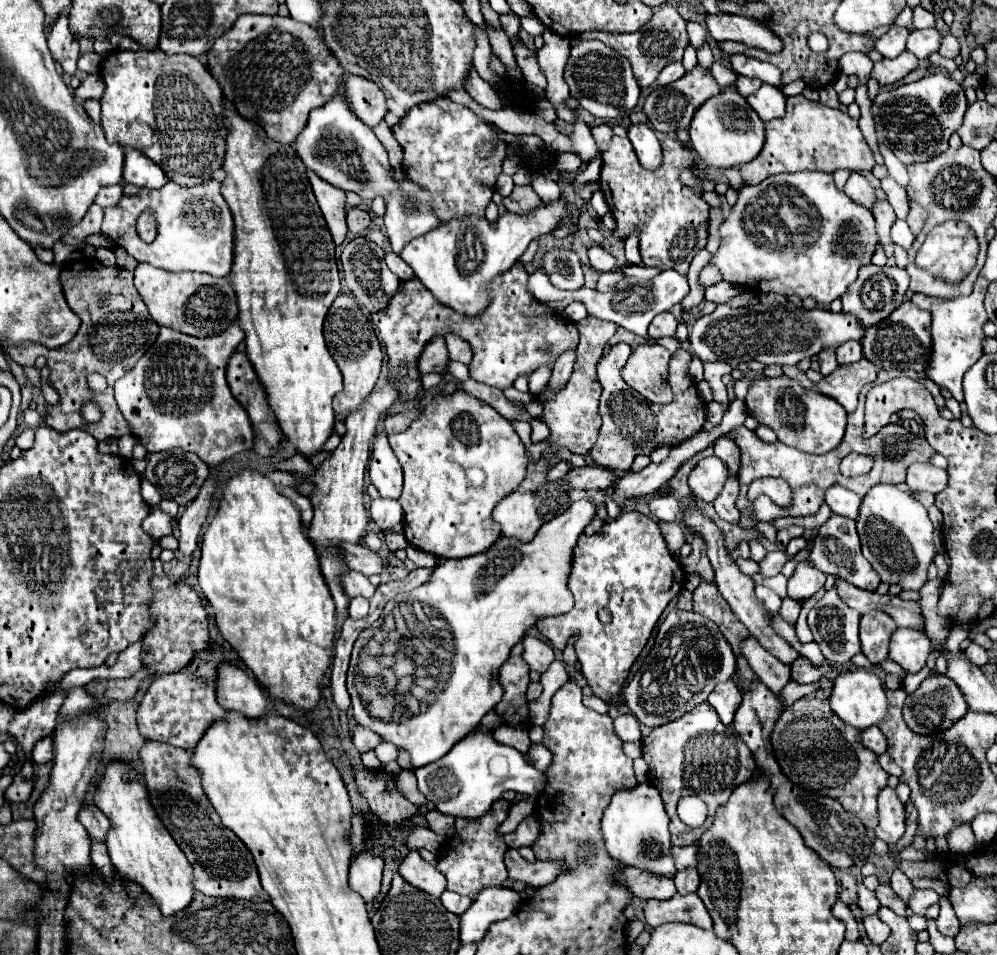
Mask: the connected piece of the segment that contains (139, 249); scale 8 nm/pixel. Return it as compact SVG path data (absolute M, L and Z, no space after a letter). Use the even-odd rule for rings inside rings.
M207 180L193 188L167 182L159 190L143 188L135 196L123 196L115 208L105 210L103 234L109 236L115 246L125 248L137 262L149 262L155 268L171 272L207 272L211 276L229 276L231 272L235 224L221 194L221 182L217 180ZM145 208L153 208L157 216L157 238L151 244L139 240L135 230L135 220Z

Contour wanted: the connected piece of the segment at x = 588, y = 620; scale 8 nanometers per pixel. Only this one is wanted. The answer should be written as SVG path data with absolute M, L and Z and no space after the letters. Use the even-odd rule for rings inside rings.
M637 512L621 514L617 520L605 522L597 534L579 536L569 574L575 606L563 616L541 618L535 626L557 650L563 650L569 636L579 632L575 652L593 694L605 702L619 700L629 668L647 644L669 600L683 588L683 582L685 572L671 556L659 524ZM601 608L611 612L611 624L599 622L597 612Z

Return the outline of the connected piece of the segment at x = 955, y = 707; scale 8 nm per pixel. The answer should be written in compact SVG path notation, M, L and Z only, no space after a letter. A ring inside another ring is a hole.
M931 674L919 684L919 688L913 694L907 696L905 708L903 708L903 718L915 734L931 736L931 734L939 734L943 730L949 730L967 710L969 708L967 708L967 702L961 694L959 686L943 674Z

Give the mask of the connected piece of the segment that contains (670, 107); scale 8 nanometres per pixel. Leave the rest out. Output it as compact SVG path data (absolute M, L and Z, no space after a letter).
M699 66L693 70L693 72L687 72L683 78L679 78L677 82L671 82L667 86L655 86L651 90L651 94L647 96L645 100L645 106L643 106L643 112L647 114L651 126L657 130L657 132L677 132L679 128L687 130L695 112L699 110L699 106L703 102L707 102L711 96L719 94L719 86L715 82L715 78L711 76L711 72L707 70L701 70Z

